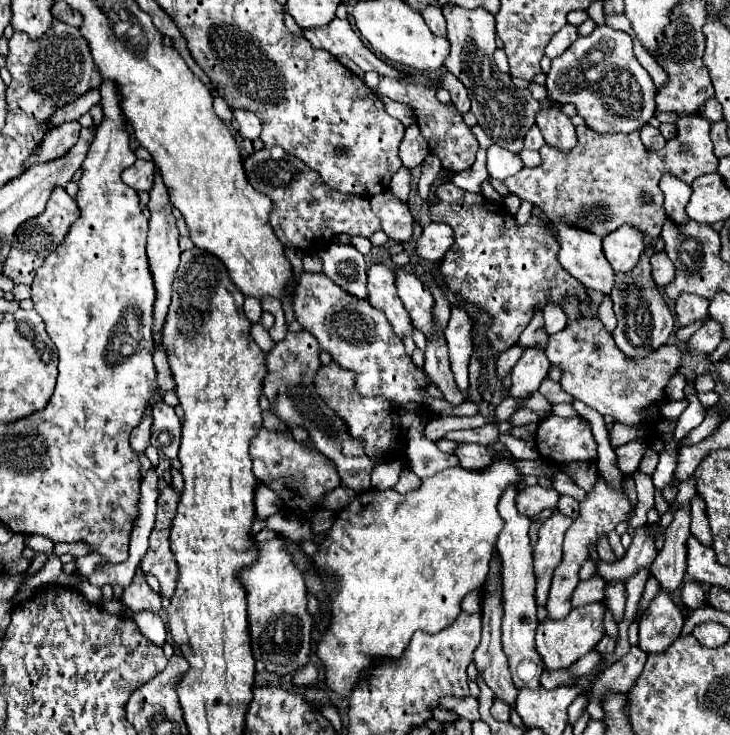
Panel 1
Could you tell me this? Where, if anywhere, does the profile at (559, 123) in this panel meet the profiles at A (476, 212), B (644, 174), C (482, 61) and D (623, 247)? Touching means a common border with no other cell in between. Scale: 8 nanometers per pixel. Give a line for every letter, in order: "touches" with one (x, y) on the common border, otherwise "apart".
A: apart
B: touches (563, 149)
C: touches (535, 116)
D: apart

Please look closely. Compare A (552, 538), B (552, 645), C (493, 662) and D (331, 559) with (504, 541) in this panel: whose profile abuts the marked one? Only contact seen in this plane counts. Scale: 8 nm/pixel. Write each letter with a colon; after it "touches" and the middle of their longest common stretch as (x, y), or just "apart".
A: touches (535, 577)
B: touches (535, 647)
C: touches (501, 626)
D: touches (500, 516)

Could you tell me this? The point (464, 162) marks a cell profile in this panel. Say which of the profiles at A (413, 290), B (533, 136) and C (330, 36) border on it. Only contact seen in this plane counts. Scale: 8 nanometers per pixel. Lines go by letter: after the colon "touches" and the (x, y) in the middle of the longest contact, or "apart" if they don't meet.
A: apart
B: apart
C: touches (398, 81)

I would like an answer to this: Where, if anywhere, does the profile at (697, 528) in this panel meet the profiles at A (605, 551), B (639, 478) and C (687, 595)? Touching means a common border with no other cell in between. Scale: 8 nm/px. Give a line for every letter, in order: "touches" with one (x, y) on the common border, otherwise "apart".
A: apart
B: apart
C: apart

